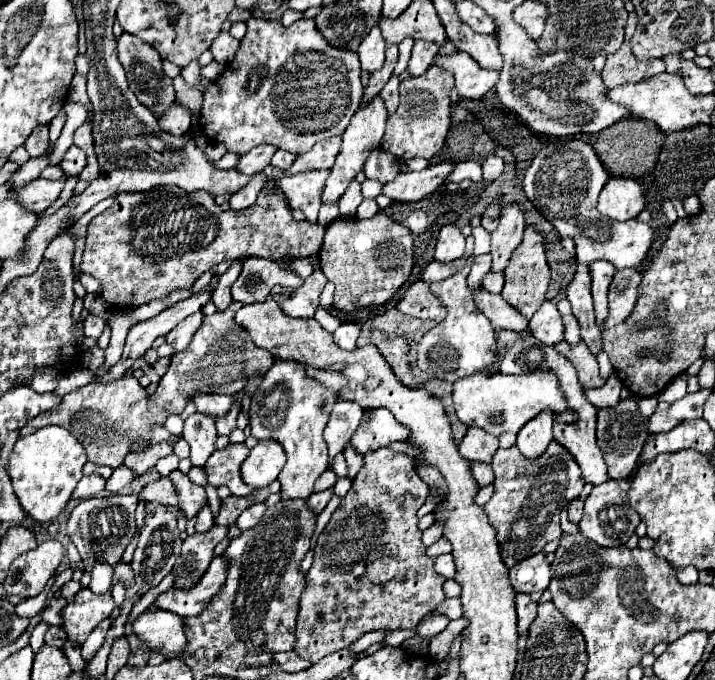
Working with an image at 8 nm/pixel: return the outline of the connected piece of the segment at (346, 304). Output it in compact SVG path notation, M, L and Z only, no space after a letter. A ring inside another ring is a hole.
M384 214L370 220L338 218L326 226L320 270L336 284L334 308L342 312L384 304L408 280L412 266L412 232Z

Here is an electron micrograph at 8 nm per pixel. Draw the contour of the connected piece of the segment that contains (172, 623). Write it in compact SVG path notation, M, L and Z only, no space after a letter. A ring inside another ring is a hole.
M166 610L140 614L134 622L134 634L164 658L180 658L186 648L184 618Z

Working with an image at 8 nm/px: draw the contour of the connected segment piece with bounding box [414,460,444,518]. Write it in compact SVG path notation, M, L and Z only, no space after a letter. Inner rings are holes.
M414 460L414 466L416 466L418 474L422 476L422 480L430 486L430 496L428 496L428 500L424 502L424 506L418 510L418 518L422 518L422 516L426 516L426 514L430 514L430 512L434 510L434 506L436 506L438 500L440 500L440 496L444 494L444 480L442 480L440 472L438 472L436 468L432 468L432 466L416 464L416 460Z

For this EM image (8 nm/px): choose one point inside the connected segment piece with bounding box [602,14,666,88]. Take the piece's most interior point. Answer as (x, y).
(621, 66)

